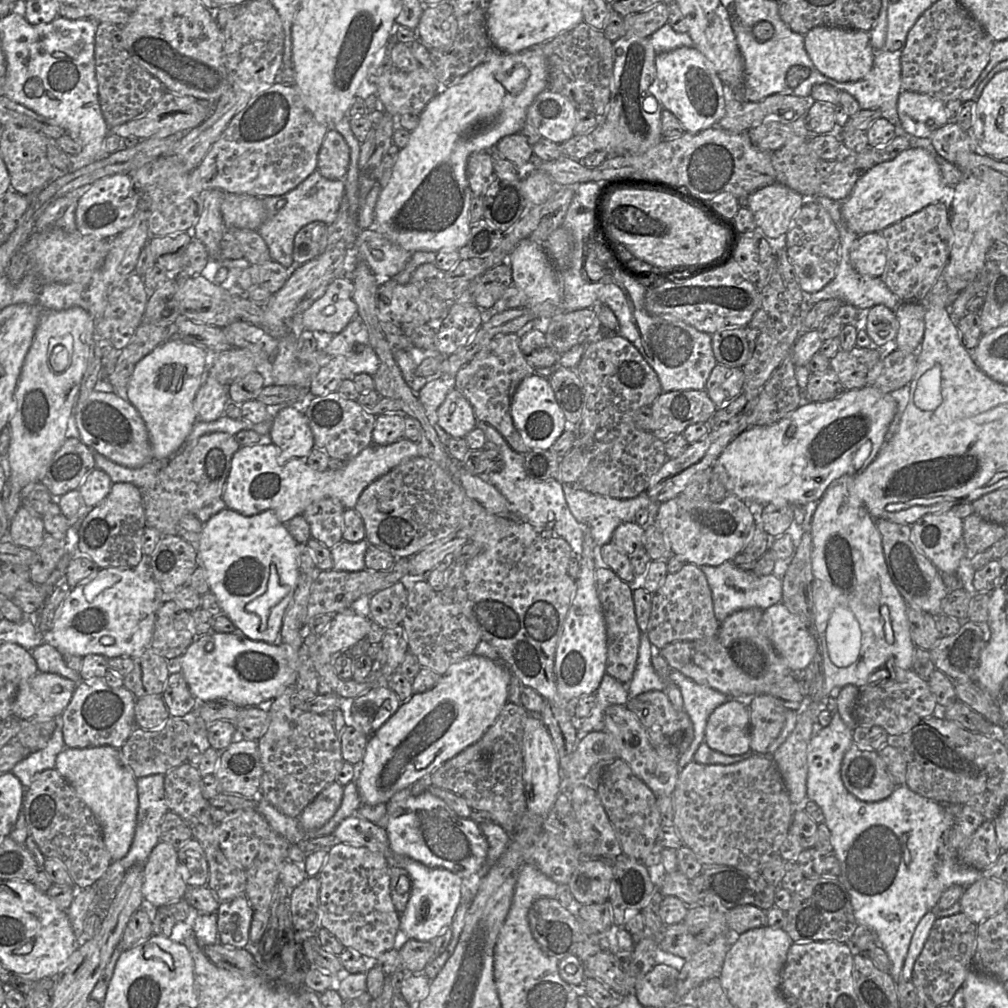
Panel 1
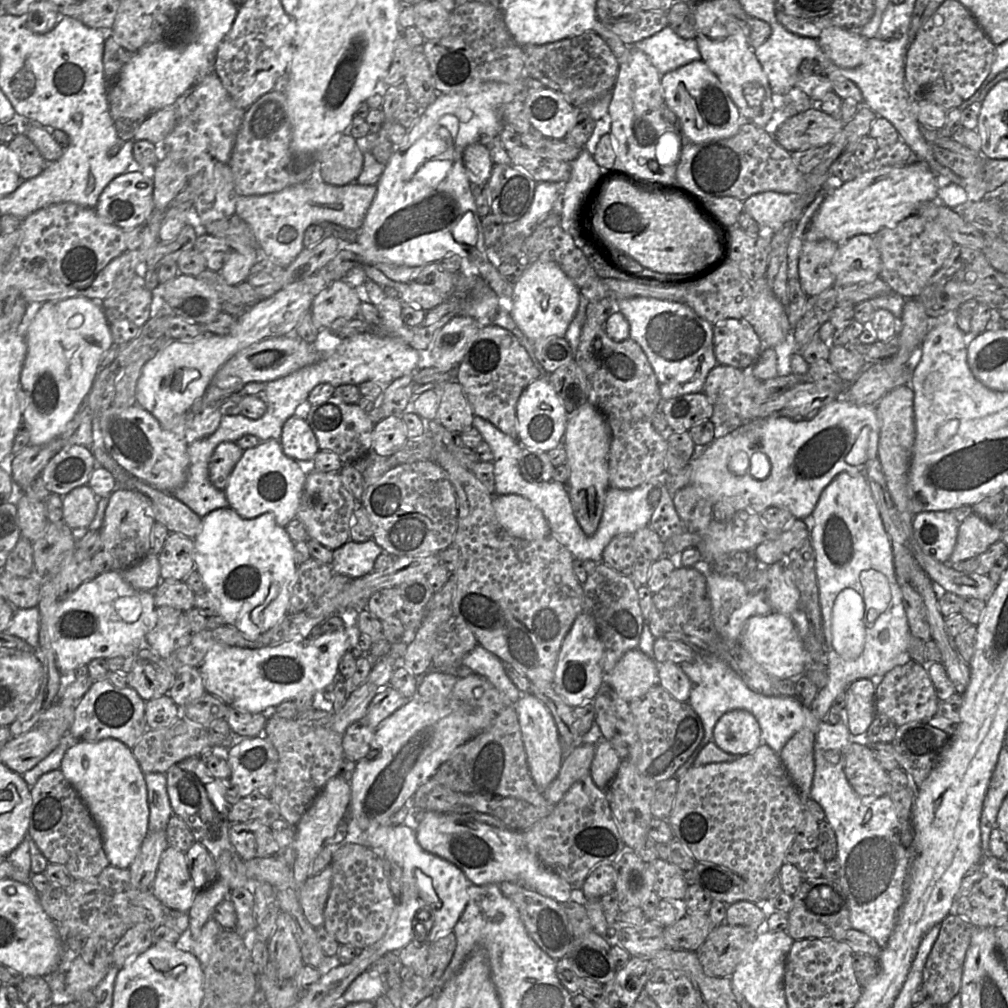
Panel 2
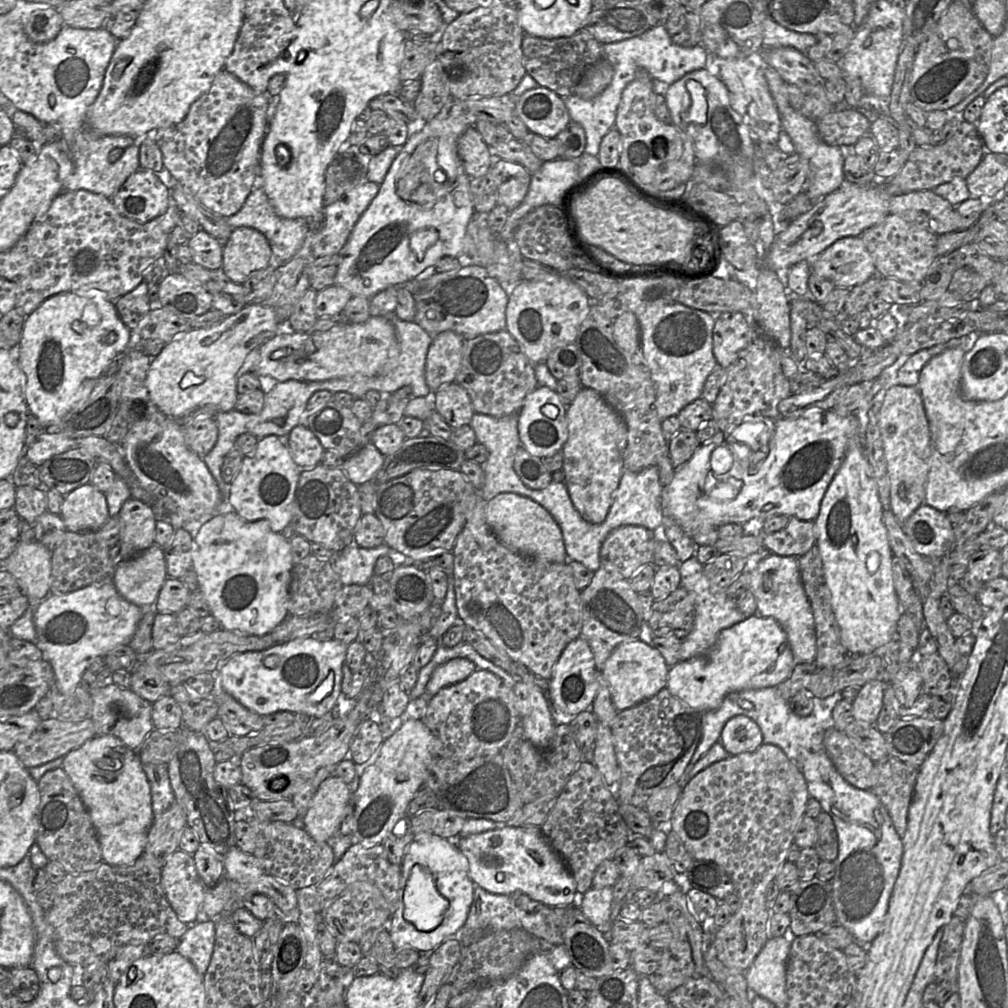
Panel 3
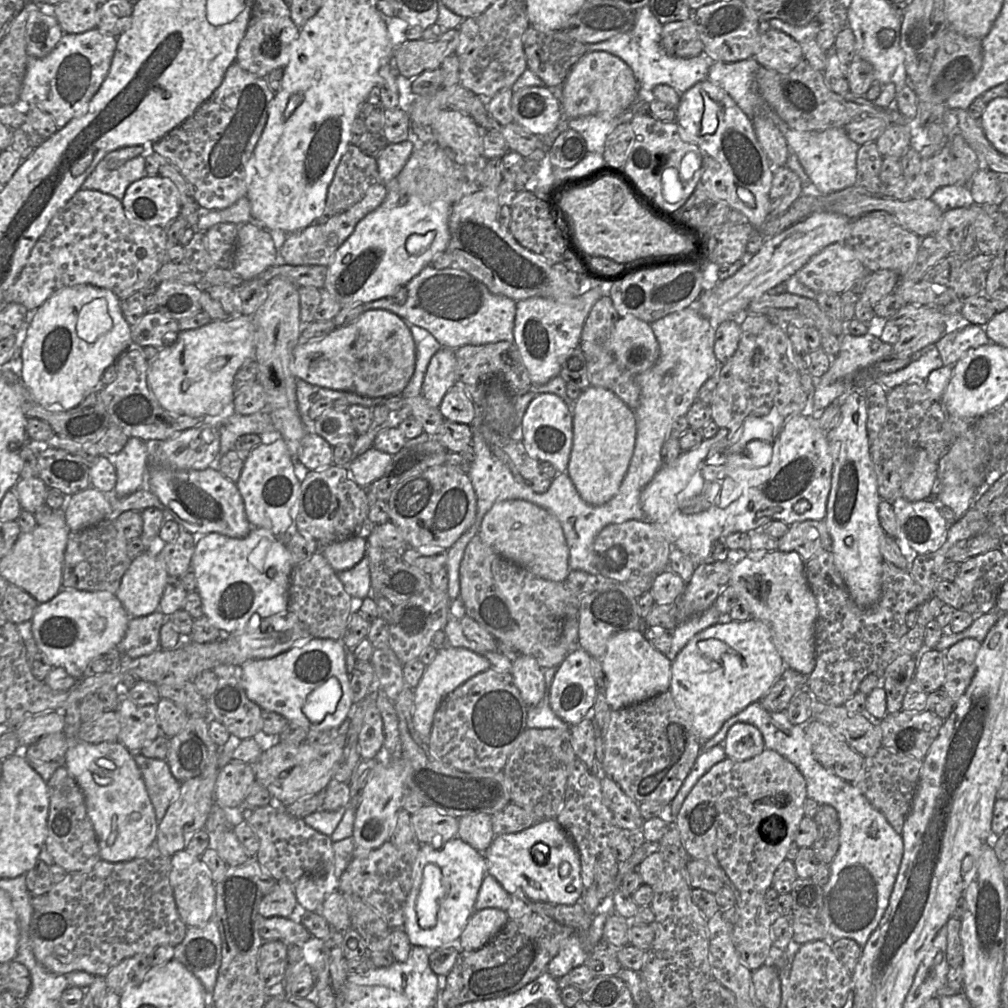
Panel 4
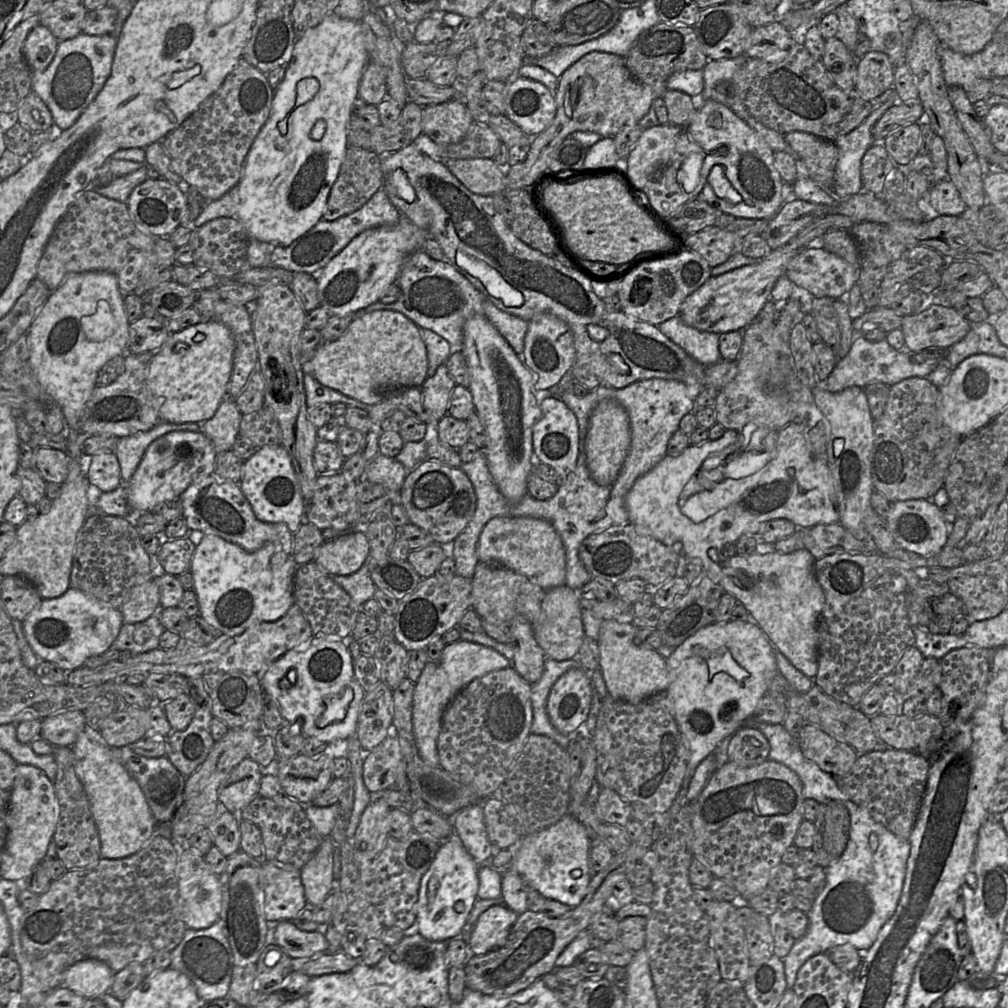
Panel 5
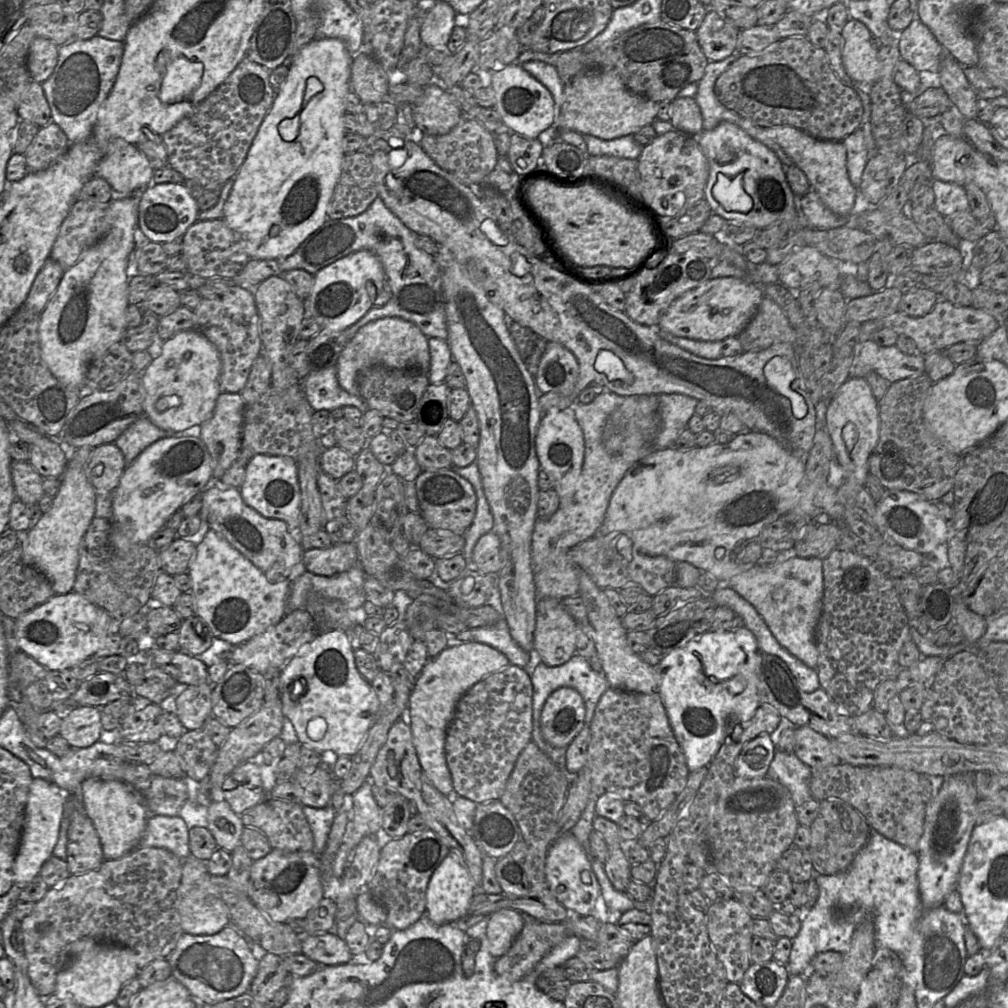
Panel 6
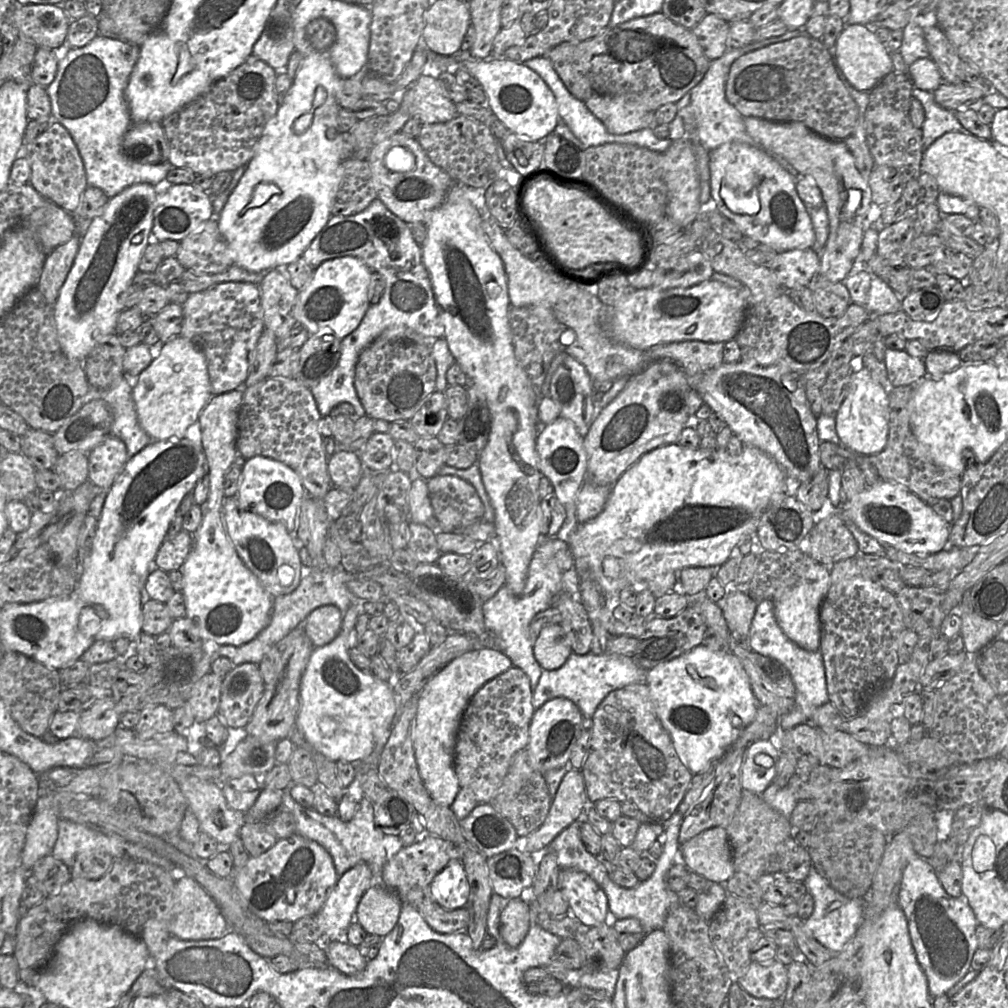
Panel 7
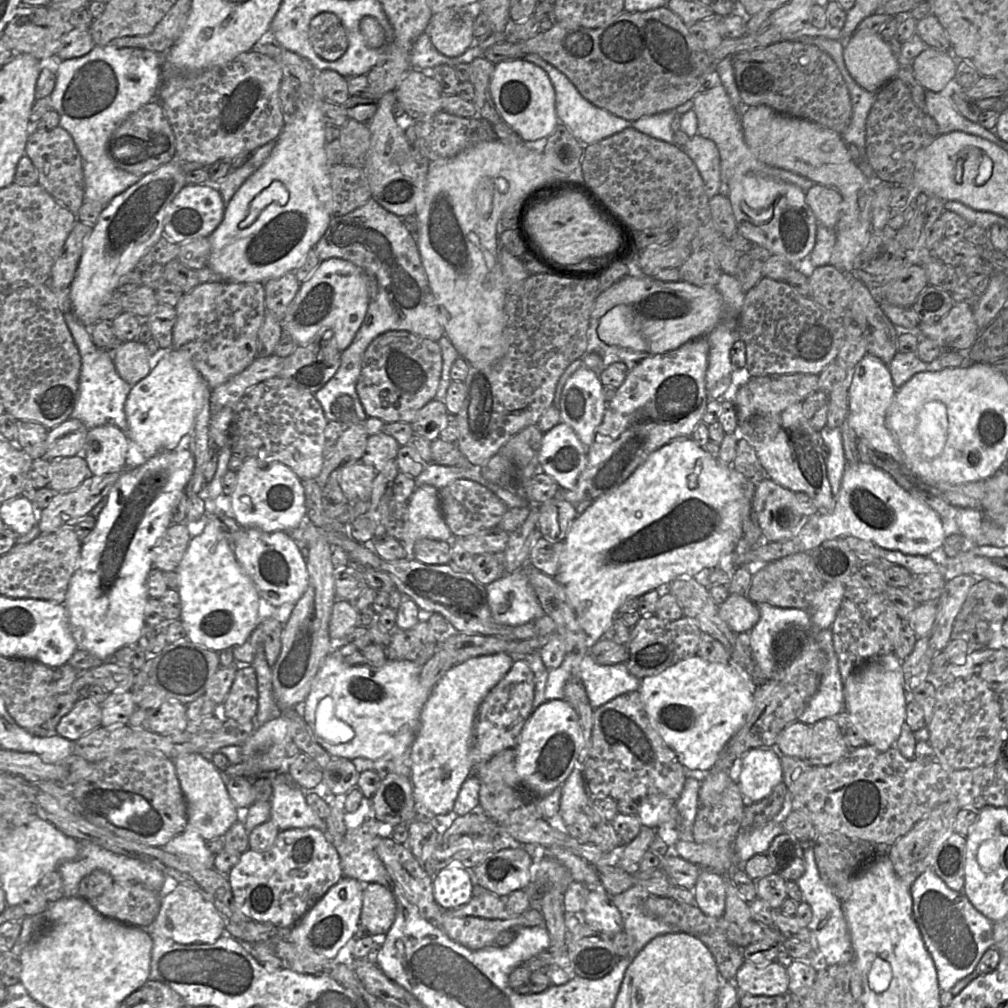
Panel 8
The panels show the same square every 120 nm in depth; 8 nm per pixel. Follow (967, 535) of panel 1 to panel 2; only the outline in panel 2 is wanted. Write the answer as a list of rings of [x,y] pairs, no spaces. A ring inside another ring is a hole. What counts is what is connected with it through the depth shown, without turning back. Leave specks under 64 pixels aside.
[[[970,515],[962,523],[960,523],[955,548],[949,561],[944,564],[953,566],[956,563],[965,561],[969,558],[978,557],[980,554],[985,552],[989,546],[1000,541],[1001,532],[1001,529],[992,526],[978,515]]]

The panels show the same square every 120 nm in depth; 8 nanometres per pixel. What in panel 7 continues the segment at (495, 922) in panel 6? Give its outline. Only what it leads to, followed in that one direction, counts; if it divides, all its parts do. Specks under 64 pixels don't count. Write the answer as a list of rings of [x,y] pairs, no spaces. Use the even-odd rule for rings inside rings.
[[[520,898],[509,899],[499,919],[499,933],[503,941],[516,948],[526,937],[529,926],[530,906]]]

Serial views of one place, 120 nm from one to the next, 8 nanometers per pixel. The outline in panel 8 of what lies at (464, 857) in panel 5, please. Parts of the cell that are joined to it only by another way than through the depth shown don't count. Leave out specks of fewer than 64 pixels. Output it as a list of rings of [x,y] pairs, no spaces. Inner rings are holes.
[[[449,865],[434,876],[432,887],[434,900],[442,910],[459,908],[473,896],[471,869]]]

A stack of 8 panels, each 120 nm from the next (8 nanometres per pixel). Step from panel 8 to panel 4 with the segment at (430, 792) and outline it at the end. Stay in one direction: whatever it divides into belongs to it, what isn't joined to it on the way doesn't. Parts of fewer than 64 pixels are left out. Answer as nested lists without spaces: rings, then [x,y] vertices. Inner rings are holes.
[[[446,645],[438,650],[433,662],[426,667],[419,684],[413,689],[414,728],[424,743],[429,744],[434,715],[443,699],[467,680],[489,668],[491,663],[487,658],[468,649]]]

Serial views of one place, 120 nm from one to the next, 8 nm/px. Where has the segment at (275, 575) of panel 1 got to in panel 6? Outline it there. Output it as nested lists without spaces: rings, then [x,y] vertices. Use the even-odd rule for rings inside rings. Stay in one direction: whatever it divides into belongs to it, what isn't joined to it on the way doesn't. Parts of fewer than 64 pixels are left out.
[[[211,529],[197,545],[188,574],[192,581],[190,592],[195,601],[195,615],[209,626],[215,638],[233,646],[276,625],[287,614],[291,582],[288,579],[269,582],[264,572]]]

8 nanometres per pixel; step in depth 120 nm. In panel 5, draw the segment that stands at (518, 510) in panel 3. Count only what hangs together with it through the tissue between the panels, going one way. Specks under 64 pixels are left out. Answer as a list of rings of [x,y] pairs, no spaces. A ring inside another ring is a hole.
[[[495,517],[484,526],[477,544],[479,561],[512,570],[545,590],[565,585],[566,553],[561,537],[546,520]]]

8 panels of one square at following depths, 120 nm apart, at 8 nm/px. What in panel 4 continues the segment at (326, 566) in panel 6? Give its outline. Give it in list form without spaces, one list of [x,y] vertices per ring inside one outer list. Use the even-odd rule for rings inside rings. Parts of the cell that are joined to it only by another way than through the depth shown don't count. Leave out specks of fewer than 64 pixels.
[[[354,535],[346,539],[333,541],[322,555],[336,571],[351,569],[366,555],[368,542],[362,535]]]

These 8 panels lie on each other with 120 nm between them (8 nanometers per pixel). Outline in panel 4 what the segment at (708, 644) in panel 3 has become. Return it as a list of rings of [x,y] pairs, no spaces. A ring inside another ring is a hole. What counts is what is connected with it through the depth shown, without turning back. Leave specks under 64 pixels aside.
[[[711,606],[705,612],[696,615],[678,626],[672,632],[672,644],[667,654],[670,661],[673,661],[685,645],[699,632],[724,621],[734,621],[729,615],[722,615],[715,607]]]

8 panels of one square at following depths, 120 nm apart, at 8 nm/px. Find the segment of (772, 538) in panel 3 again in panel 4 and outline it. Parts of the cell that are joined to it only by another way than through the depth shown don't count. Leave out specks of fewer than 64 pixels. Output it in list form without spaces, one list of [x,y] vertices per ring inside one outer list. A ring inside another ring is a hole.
[[[825,519],[806,520],[790,525],[785,535],[779,538],[778,550],[796,551],[804,562],[822,551],[831,551],[832,538]]]

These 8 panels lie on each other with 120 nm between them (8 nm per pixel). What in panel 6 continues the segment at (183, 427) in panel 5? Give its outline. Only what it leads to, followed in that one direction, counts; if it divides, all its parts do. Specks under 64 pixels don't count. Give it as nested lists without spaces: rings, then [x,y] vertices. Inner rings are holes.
[[[141,416],[117,438],[115,444],[124,455],[126,469],[148,446],[161,438],[182,436],[200,438],[200,434],[199,425],[174,433],[158,428],[147,417]]]

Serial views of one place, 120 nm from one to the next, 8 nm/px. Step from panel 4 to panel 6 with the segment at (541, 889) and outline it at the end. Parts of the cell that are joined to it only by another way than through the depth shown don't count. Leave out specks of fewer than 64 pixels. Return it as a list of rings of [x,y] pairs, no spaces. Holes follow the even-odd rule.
[[[571,831],[558,837],[550,846],[545,863],[545,877],[551,893],[569,913],[592,915],[597,899],[601,896],[601,888],[586,850]],[[583,871],[589,873],[591,879],[589,884],[581,880]]]

